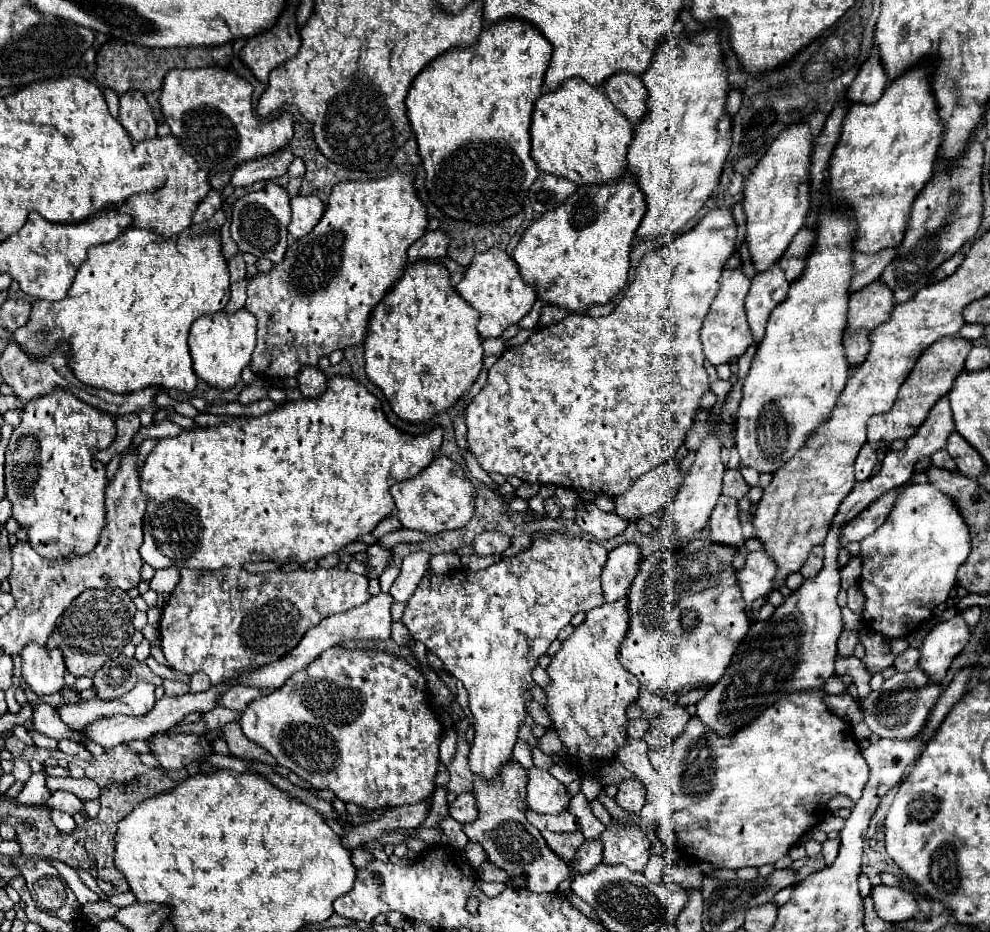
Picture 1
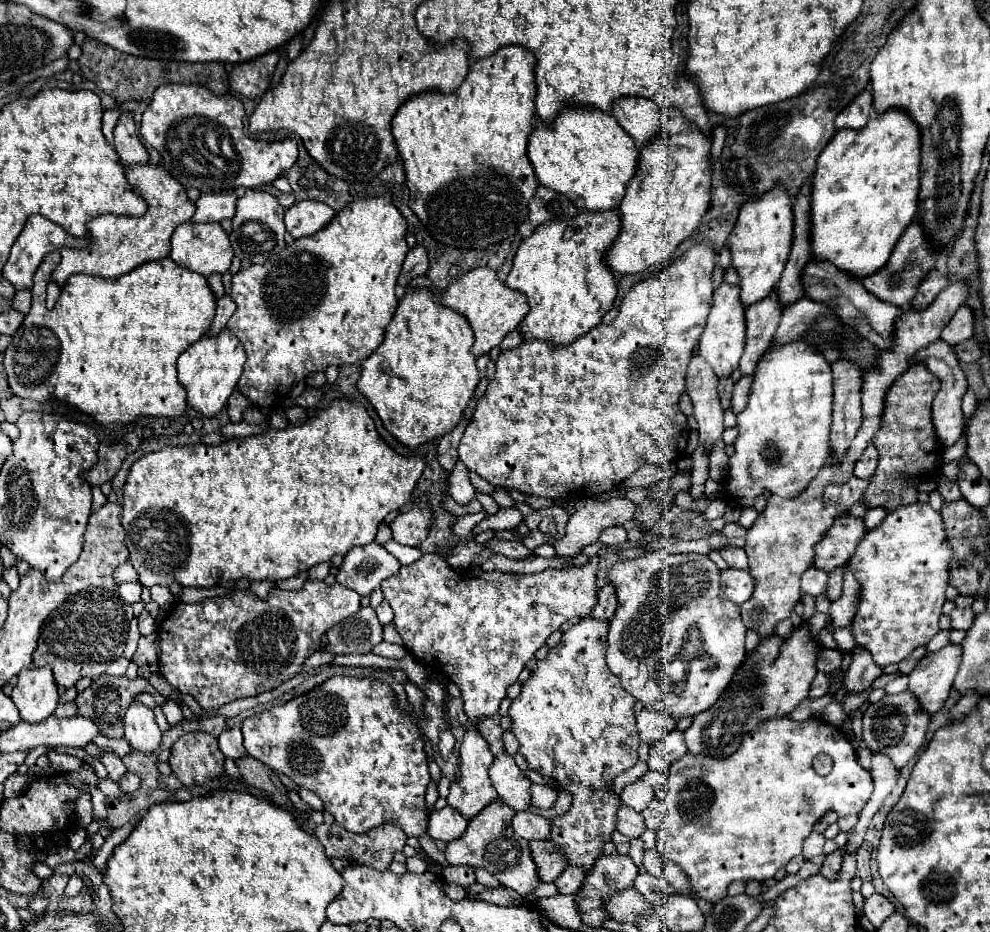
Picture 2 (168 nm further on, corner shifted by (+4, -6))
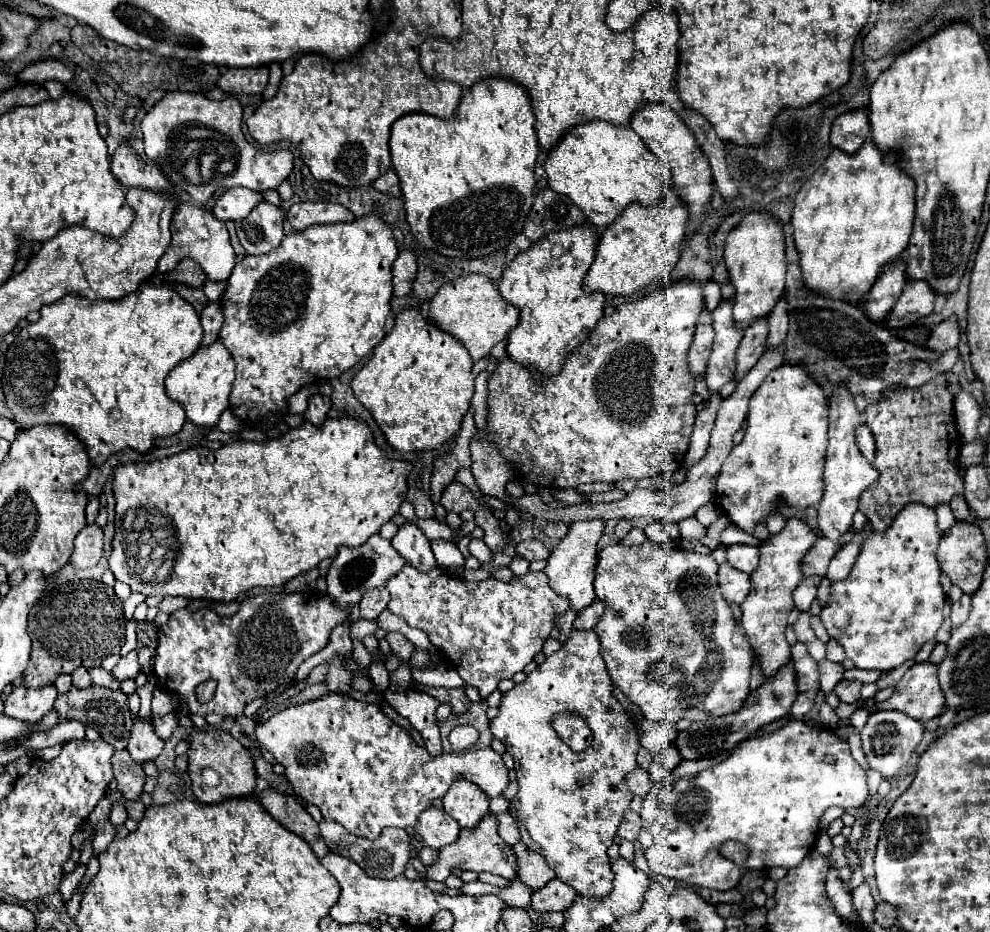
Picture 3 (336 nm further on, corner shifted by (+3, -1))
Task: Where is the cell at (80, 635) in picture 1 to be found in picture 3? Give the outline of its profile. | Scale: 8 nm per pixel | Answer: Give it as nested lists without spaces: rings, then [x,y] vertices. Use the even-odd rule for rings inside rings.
[[[66,566],[56,584],[48,582],[44,596],[30,610],[28,634],[32,638],[32,654],[22,684],[26,688],[42,688],[54,684],[56,676],[62,672],[70,674],[80,666],[98,668],[106,656],[120,652],[124,632],[122,600],[114,594],[112,586],[84,578],[82,572]]]

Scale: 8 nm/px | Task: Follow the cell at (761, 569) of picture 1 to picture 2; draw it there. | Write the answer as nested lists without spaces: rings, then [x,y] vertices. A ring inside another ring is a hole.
[[[725,569],[721,573],[721,589],[737,605],[751,599],[755,591],[755,579],[747,569]]]

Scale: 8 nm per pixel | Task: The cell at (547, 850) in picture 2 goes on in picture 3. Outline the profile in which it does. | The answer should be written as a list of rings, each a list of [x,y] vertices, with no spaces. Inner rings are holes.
[[[522,842],[512,846],[516,854],[516,880],[526,884],[532,890],[540,890],[554,878],[554,870],[546,866],[546,860],[540,854],[534,854],[522,846]]]

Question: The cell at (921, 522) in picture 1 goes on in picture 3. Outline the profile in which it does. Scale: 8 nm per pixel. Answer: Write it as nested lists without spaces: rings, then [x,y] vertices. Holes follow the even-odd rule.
[[[908,504],[898,512],[892,526],[884,534],[872,532],[864,540],[858,560],[848,578],[832,584],[832,592],[826,608],[820,614],[820,620],[828,630],[830,638],[844,646],[846,658],[850,658],[856,668],[876,668],[880,672],[890,672],[906,660],[912,660],[924,642],[934,640],[944,620],[942,608],[946,602],[940,584],[940,566],[936,560],[938,542],[940,534],[936,526],[934,508],[928,508],[924,504]]]

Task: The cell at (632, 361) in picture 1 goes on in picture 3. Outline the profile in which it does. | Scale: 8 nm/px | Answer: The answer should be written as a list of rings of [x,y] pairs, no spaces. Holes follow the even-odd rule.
[[[682,280],[682,282],[674,284],[672,288],[656,290],[642,300],[626,302],[626,304],[618,306],[612,316],[604,316],[594,326],[590,336],[566,358],[564,368],[558,376],[536,378],[538,374],[534,372],[534,368],[520,368],[510,358],[502,360],[498,364],[494,376],[490,376],[490,380],[488,380],[488,390],[490,390],[488,400],[486,400],[488,408],[490,408],[490,416],[488,416],[488,424],[486,424],[488,426],[488,440],[502,450],[502,454],[514,464],[514,468],[522,474],[522,478],[526,482],[532,482],[532,484],[548,488],[548,490],[576,488],[576,486],[586,484],[586,482],[614,484],[614,482],[624,480],[624,478],[640,480],[640,478],[656,476],[662,472],[668,472],[668,474],[676,472],[678,468],[682,468],[684,454],[688,450],[690,434],[692,434],[694,420],[696,420],[696,406],[692,402],[694,376],[690,374],[690,368],[688,368],[688,348],[692,344],[692,336],[694,336],[694,328],[696,328],[696,320],[698,320],[700,312],[702,312],[702,286],[696,284],[694,280]]]

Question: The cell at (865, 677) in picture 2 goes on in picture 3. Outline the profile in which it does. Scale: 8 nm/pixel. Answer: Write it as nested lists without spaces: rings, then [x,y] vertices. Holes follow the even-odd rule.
[[[842,680],[842,682],[836,684],[834,692],[836,692],[836,696],[840,698],[840,702],[856,704],[856,702],[860,700],[860,688],[862,688],[860,682],[848,682],[848,680]]]

